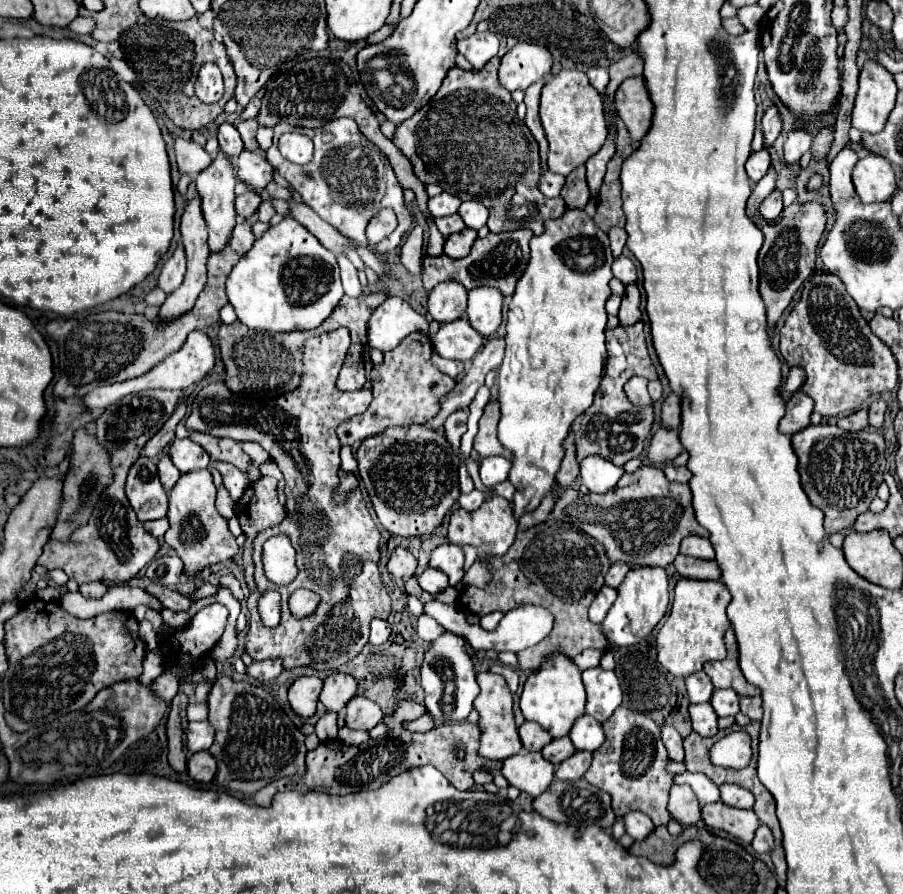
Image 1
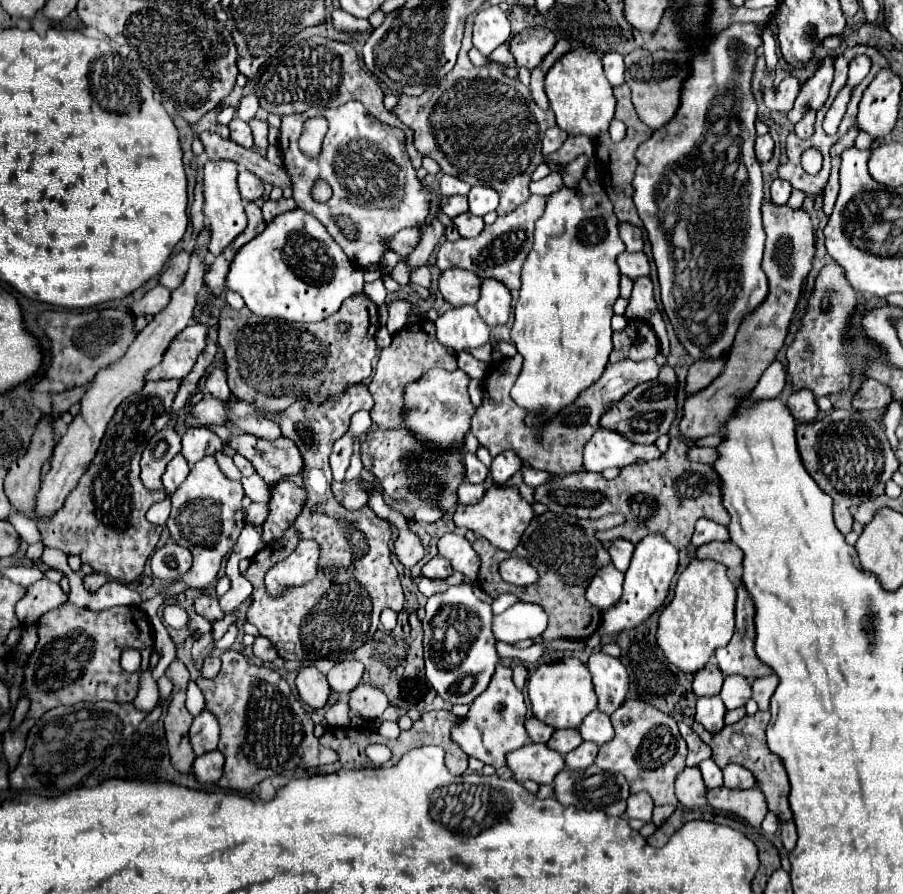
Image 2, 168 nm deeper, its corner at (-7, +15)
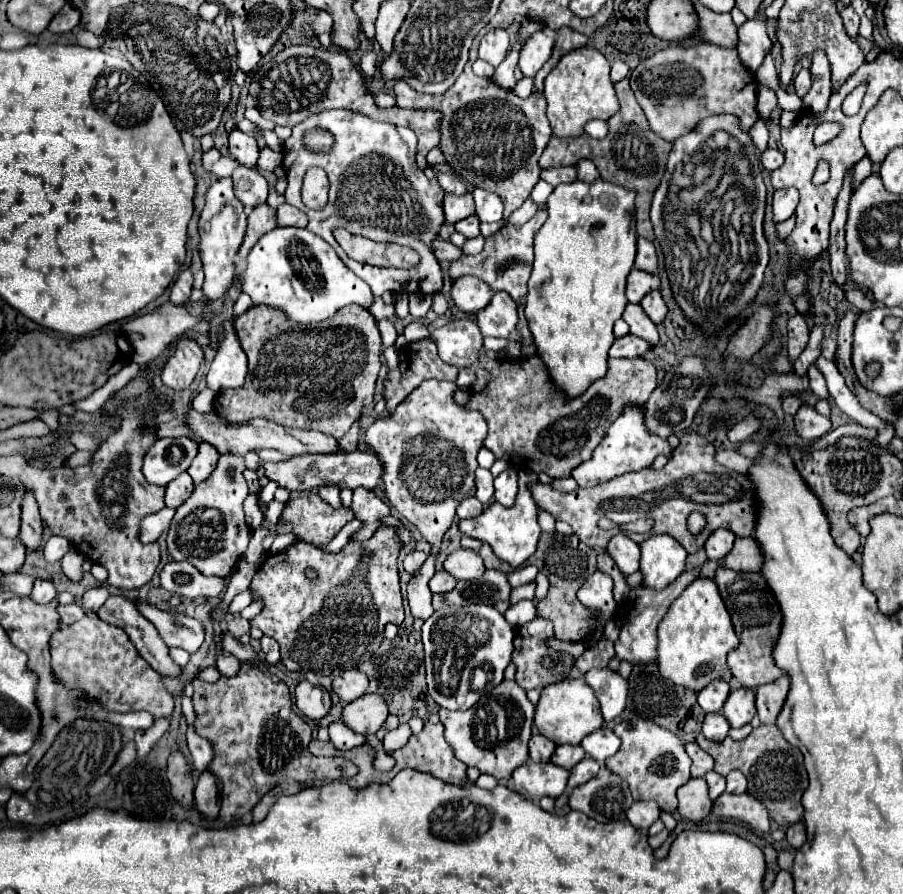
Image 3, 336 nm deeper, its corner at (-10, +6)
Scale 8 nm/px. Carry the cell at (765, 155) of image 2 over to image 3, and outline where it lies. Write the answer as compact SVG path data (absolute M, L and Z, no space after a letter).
M768 148L764 154L762 154L762 166L766 168L766 170L776 170L776 168L780 168L782 164L784 164L784 154L778 150L778 148Z

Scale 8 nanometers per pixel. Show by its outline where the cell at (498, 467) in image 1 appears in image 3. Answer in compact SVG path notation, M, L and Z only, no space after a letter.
M506 470L500 476L494 478L494 486L496 486L496 502L500 502L502 506L512 506L518 494L518 474L516 470Z

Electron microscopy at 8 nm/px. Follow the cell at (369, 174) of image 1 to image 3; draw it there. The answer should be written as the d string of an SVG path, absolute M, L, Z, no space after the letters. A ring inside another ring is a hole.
M324 110L320 114L308 116L304 122L292 128L292 136L284 142L284 170L288 176L286 202L304 210L300 190L302 176L310 166L320 166L330 178L330 198L322 212L304 210L308 216L308 230L322 240L326 240L336 254L346 262L346 266L362 278L376 296L386 290L394 294L436 294L442 290L442 272L434 256L432 242L444 224L444 190L436 178L428 180L426 174L416 164L416 144L418 138L412 128L394 126L388 122L376 122L362 114L352 114L350 110ZM322 126L330 130L336 138L336 146L330 154L316 154L302 146L302 134L308 128ZM334 228L346 228L350 234L358 234L376 242L392 242L400 246L414 248L420 254L420 264L410 270L398 268L376 268L356 260L350 260L344 250L336 248Z

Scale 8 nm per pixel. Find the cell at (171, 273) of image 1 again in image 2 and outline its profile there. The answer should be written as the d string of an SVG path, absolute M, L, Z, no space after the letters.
M187 251L173 255L167 263L167 269L161 273L159 283L169 287L169 289L177 289L185 277L185 273L187 273L187 267L189 267L189 253Z

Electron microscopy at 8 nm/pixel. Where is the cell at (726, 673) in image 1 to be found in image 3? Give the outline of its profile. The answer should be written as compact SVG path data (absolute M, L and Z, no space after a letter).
M720 566L716 570L714 582L730 612L734 630L740 636L740 646L728 654L728 666L734 678L746 688L756 688L760 684L768 684L784 676L786 672L780 670L772 658L772 650L776 646L776 640L782 628L782 614L768 582L762 578L760 572L744 574L744 572L730 570L726 566Z

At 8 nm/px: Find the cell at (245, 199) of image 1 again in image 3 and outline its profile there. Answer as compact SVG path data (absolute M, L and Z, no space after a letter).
M238 166L232 172L232 180L234 180L236 198L246 206L246 210L252 210L254 206L266 202L270 186L268 186L266 178L258 170Z

